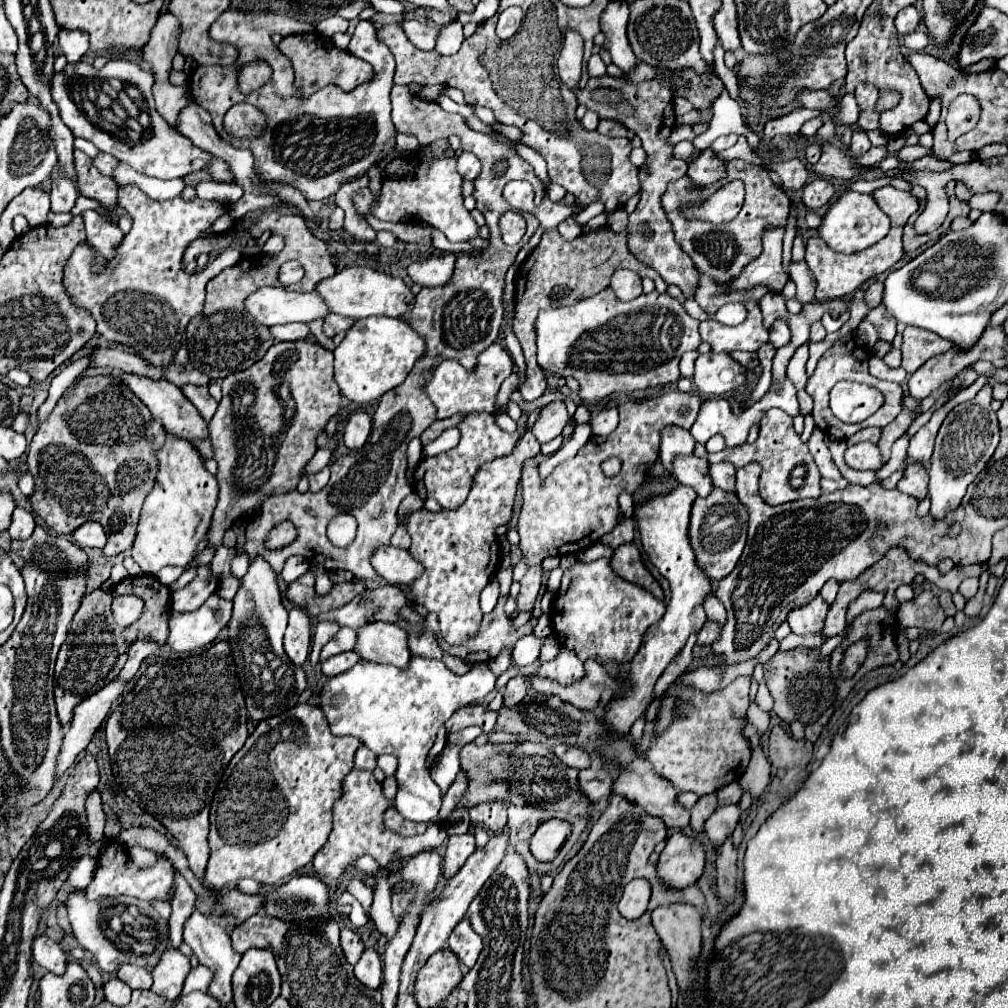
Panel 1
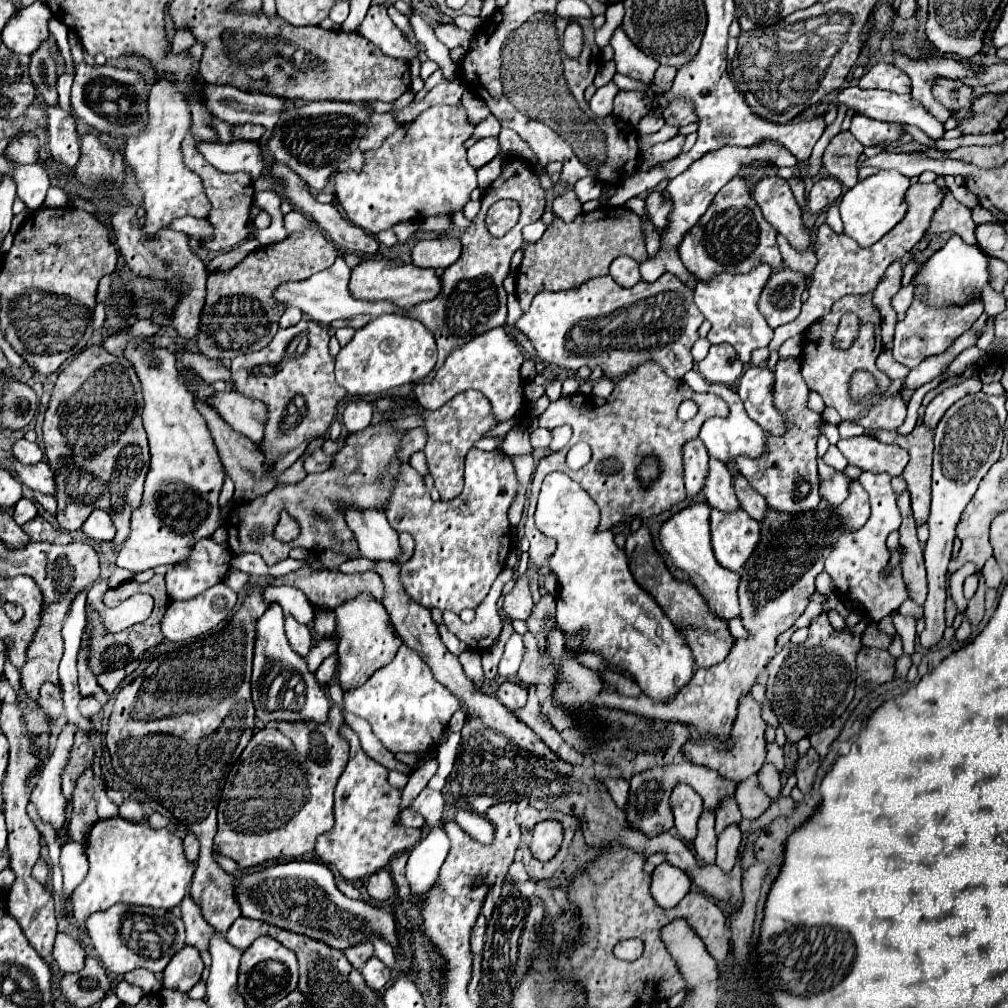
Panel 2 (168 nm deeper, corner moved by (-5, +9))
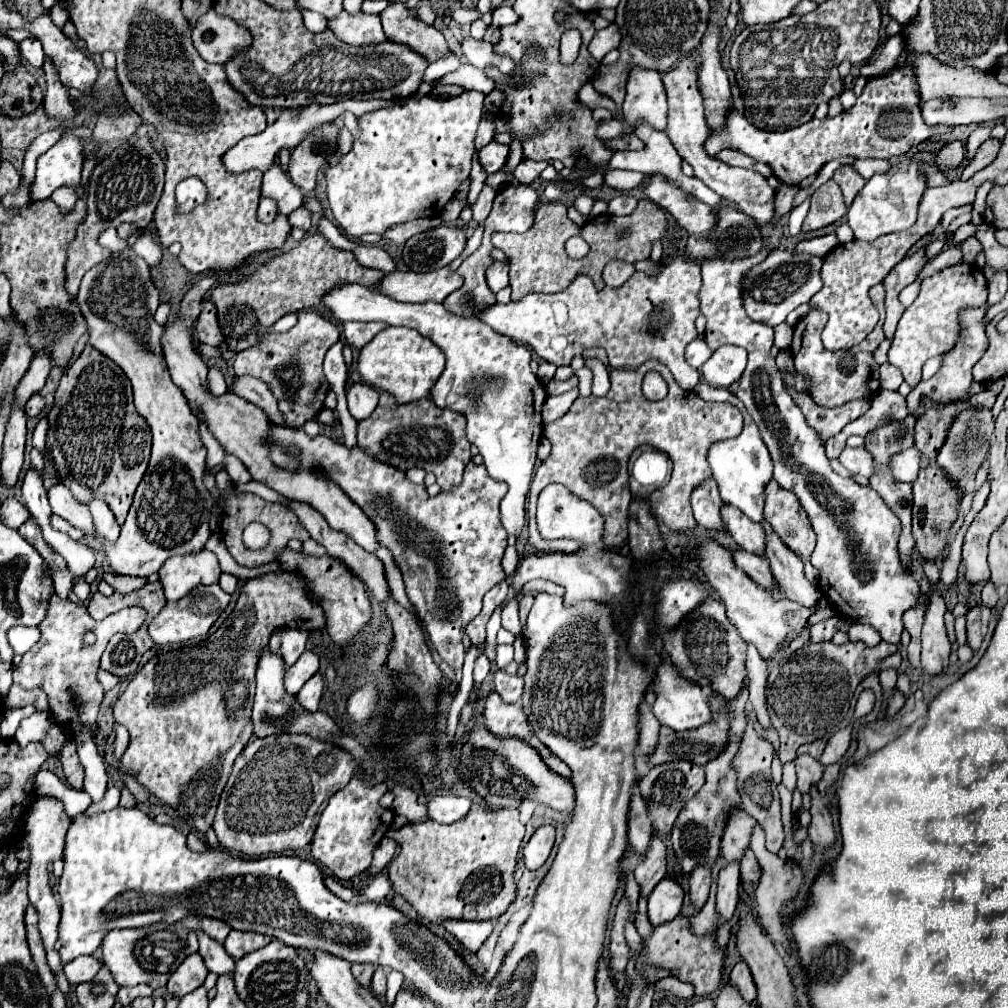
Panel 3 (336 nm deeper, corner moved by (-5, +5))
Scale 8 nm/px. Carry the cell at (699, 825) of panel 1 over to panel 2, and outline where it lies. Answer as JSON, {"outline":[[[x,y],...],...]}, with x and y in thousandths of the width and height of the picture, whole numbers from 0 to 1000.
{"outline":[[[697,804],[695,812],[693,812],[693,819],[691,819],[691,831],[688,833],[689,847],[695,853],[699,853],[699,857],[707,857],[709,855],[709,837],[711,837],[709,806]]]}

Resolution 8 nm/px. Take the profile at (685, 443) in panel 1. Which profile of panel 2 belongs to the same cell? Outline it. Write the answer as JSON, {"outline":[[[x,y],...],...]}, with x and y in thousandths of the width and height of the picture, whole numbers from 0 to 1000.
{"outline":[[[693,435],[678,440],[678,474],[682,492],[689,492],[697,484],[701,472],[701,458],[701,444]]]}

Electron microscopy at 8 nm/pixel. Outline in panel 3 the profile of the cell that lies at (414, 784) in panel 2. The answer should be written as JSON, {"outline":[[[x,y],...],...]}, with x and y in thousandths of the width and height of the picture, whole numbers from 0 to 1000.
{"outline":[[[380,831],[380,833],[376,835],[376,839],[372,841],[374,845],[372,845],[372,849],[370,849],[368,859],[362,863],[362,869],[368,871],[368,869],[378,867],[378,865],[384,861],[384,857],[390,853],[390,849],[392,849],[392,841],[394,841],[394,837],[392,837],[390,833]]]}

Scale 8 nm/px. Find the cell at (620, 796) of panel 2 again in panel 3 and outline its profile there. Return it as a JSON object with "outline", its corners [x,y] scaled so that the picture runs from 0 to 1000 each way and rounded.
{"outline":[[[628,788],[624,804],[624,837],[632,847],[640,847],[648,829],[648,817],[636,790]]]}

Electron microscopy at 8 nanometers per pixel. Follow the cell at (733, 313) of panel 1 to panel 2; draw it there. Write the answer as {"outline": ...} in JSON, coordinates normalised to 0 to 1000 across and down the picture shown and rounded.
{"outline":[[[753,141],[753,145],[717,145],[713,149],[705,149],[705,153],[699,153],[697,157],[689,159],[678,173],[670,175],[668,179],[664,179],[662,183],[662,192],[668,198],[668,210],[664,214],[664,224],[656,234],[656,246],[649,256],[643,256],[642,260],[636,262],[636,276],[640,280],[648,280],[652,278],[658,270],[664,269],[666,259],[671,259],[671,274],[679,280],[685,287],[688,287],[692,277],[686,272],[676,260],[674,255],[674,244],[680,230],[699,212],[699,208],[703,206],[705,198],[709,196],[709,192],[725,179],[729,177],[743,161],[749,159],[759,159],[765,161],[769,165],[789,165],[789,155],[781,153],[781,149],[777,149],[777,145],[773,145],[773,141]]]}

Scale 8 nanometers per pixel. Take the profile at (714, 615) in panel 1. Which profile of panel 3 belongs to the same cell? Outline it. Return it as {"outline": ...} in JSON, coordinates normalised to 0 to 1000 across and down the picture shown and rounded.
{"outline":[[[743,641],[741,647],[741,663],[743,663],[743,696],[747,706],[751,708],[751,716],[757,724],[765,722],[761,698],[759,698],[759,683],[761,683],[761,657],[753,653],[753,649]]]}

